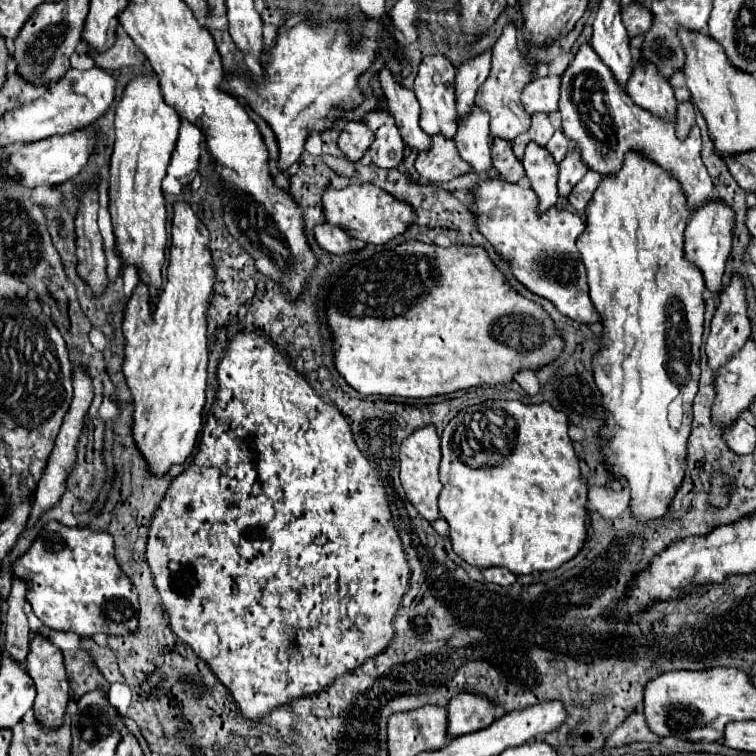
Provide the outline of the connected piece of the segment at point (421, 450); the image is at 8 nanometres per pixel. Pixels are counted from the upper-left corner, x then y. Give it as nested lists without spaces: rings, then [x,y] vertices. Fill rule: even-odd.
[[[426,425],[416,429],[410,437],[406,437],[400,445],[400,481],[402,487],[410,499],[410,503],[416,507],[416,511],[430,523],[434,523],[440,515],[438,511],[438,495],[442,489],[442,483],[438,479],[438,465],[440,465],[440,437],[434,429],[434,425]]]

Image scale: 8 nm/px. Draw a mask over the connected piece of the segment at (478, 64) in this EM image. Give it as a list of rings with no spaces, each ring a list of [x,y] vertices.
[[[490,51],[466,61],[456,73],[456,117],[458,121],[470,115],[474,107],[474,95],[490,73]]]

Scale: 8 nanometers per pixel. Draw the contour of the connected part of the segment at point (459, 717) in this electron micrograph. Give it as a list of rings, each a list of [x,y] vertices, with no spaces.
[[[458,693],[448,703],[448,737],[486,729],[494,721],[494,703],[474,693]]]

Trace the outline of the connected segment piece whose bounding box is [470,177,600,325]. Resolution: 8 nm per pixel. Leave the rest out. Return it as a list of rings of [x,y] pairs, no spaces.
[[[500,177],[480,181],[470,193],[474,197],[470,211],[476,217],[478,231],[510,263],[512,275],[528,291],[552,301],[562,315],[586,325],[600,323],[600,315],[588,297],[586,269],[576,249],[576,241],[586,227],[584,221],[576,213],[558,211],[554,207],[538,215],[536,193]]]

